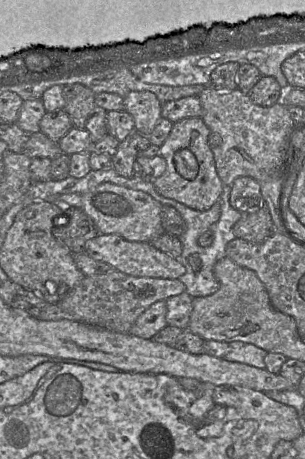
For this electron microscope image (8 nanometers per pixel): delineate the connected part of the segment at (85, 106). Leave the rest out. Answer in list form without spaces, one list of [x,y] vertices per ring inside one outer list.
[[[70,84],[63,87],[64,108],[73,126],[85,129],[93,109],[96,107],[96,94],[81,84]]]

